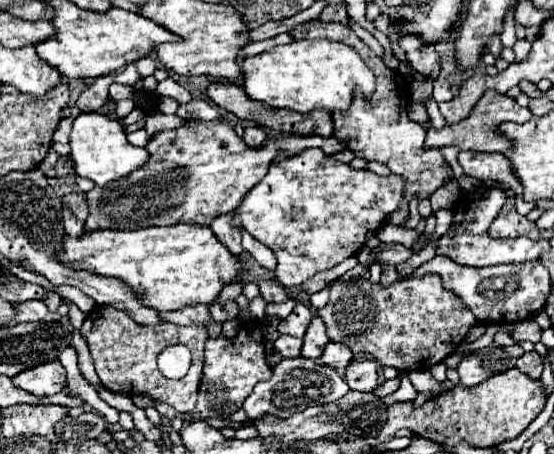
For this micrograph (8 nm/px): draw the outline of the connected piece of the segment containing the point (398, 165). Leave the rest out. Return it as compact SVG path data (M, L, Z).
M309 21L303 23L299 27L295 27L295 31L291 31L291 35L295 39L331 39L331 41L341 41L349 47L353 47L361 59L369 65L369 69L375 73L377 77L377 89L373 93L373 97L369 101L361 99L361 95L357 93L351 107L347 111L333 111L333 125L335 131L333 135L347 141L347 147L351 151L355 151L357 157L369 159L369 161L381 161L385 163L391 173L405 177L407 185L405 185L405 201L401 203L401 207L389 215L389 223L393 225L401 225L407 219L409 213L409 199L411 195L419 195L419 197L429 197L439 185L443 185L447 179L453 177L453 171L447 167L443 155L439 153L439 149L424 149L424 141L426 138L426 129L418 123L413 123L407 117L407 103L409 103L409 87L405 77L399 71L389 69L355 33L353 29L349 29L347 25L341 23L321 23L321 21Z

